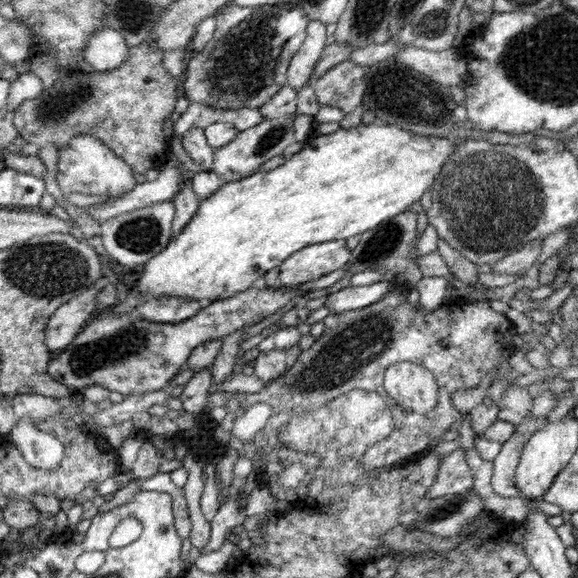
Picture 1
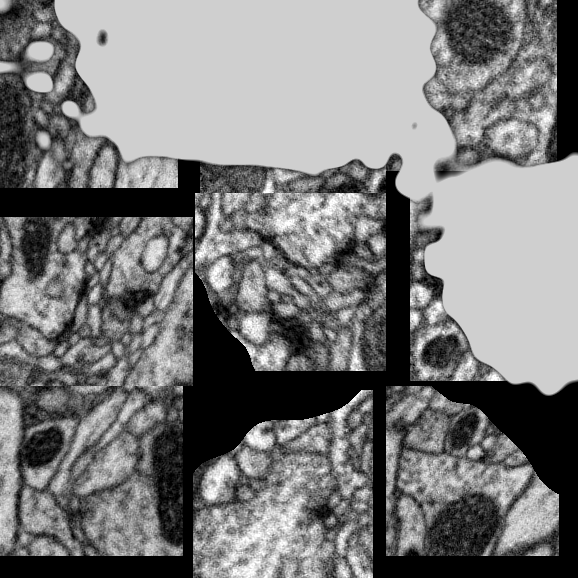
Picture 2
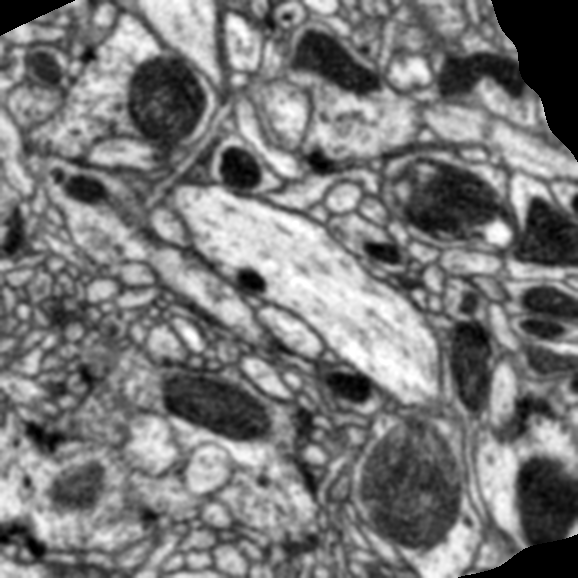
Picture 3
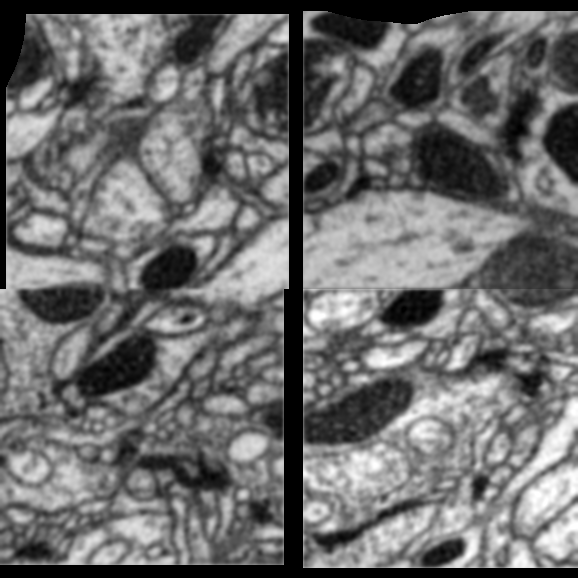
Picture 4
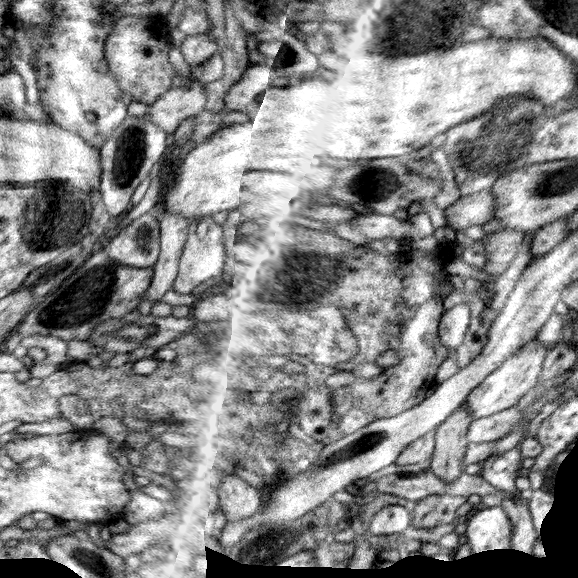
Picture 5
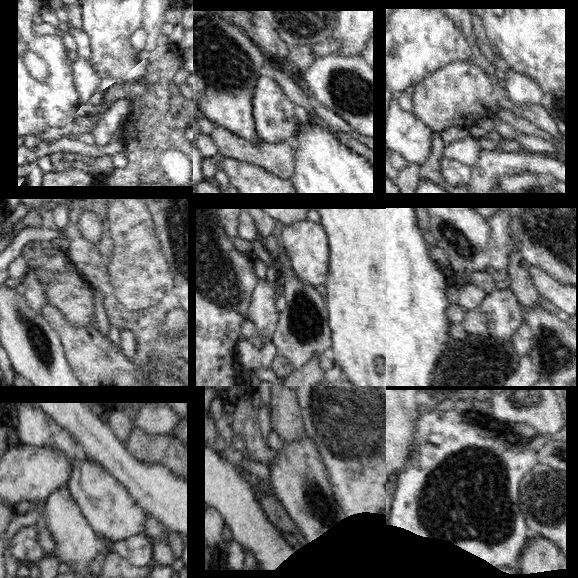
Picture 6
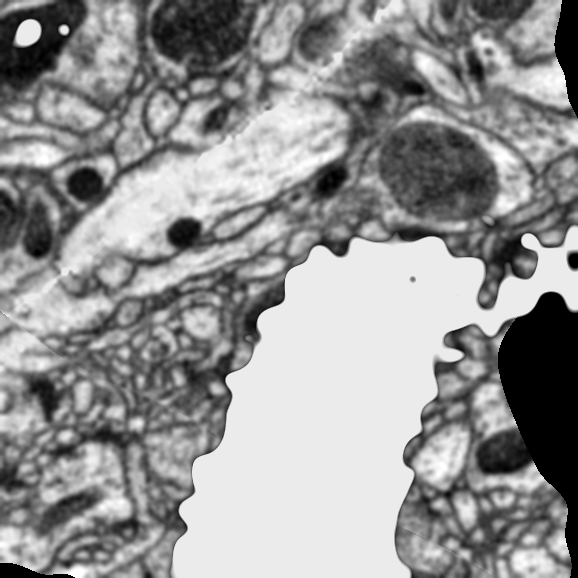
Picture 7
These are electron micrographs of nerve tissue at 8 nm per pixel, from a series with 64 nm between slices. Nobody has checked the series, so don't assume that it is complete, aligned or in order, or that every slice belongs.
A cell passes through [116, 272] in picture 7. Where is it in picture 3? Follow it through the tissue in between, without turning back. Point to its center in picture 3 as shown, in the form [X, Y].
[163, 223]

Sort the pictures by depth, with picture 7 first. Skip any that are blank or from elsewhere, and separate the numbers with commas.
7, 2, 3, 1, 4, 6, 5

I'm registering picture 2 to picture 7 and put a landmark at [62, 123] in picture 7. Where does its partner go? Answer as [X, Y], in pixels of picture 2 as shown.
[100, 455]

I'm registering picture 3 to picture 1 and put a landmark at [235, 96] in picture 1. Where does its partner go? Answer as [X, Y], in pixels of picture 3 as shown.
[414, 208]

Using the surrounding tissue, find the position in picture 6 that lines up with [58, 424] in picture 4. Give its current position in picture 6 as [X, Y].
[163, 1]

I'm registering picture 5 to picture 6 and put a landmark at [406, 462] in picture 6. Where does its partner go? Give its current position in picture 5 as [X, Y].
[547, 52]

